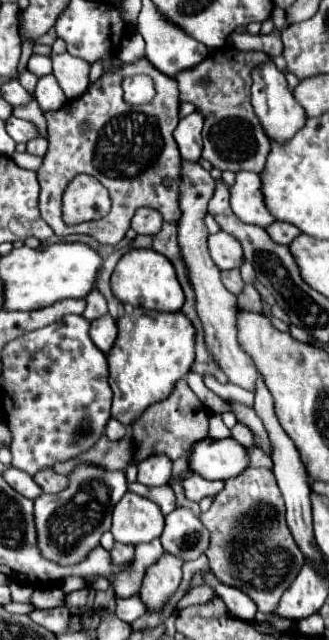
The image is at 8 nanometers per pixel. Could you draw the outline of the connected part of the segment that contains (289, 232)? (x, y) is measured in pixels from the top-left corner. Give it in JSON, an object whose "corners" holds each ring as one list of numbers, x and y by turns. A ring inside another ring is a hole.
{"corners":[[274,221,272,225,266,227,266,233,272,237,272,241,280,243,280,245,288,245,292,241,292,237,296,237,300,231,292,225,292,223,284,223,284,221]]}

